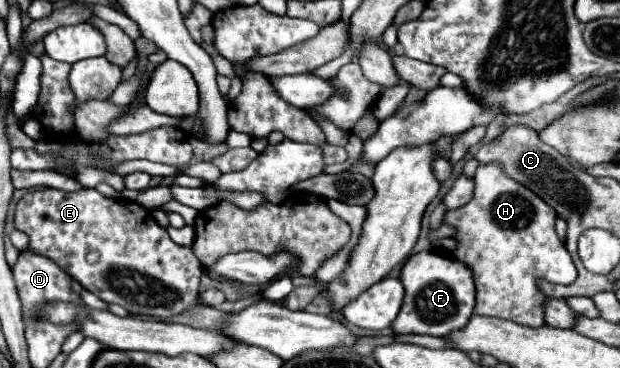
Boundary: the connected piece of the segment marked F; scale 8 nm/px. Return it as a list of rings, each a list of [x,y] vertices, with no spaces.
[[[421,251],[411,255],[401,269],[401,281],[405,285],[405,299],[395,323],[391,325],[395,329],[395,335],[421,333],[445,337],[451,331],[461,329],[473,315],[475,307],[473,273],[463,261],[451,255],[443,255],[437,251]]]

